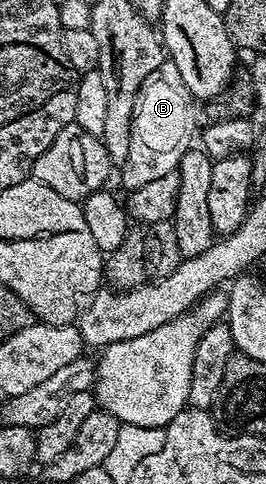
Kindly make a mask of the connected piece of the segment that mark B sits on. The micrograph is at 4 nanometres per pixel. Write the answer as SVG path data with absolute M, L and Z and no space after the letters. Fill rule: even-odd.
M165 60L142 80L138 96L134 100L134 116L130 124L130 152L122 164L120 182L125 191L131 192L158 180L167 174L179 171L182 156L190 149L192 125L196 118L192 115L194 99L190 88L182 81L182 75L173 62ZM188 142L188 143L187 143Z

